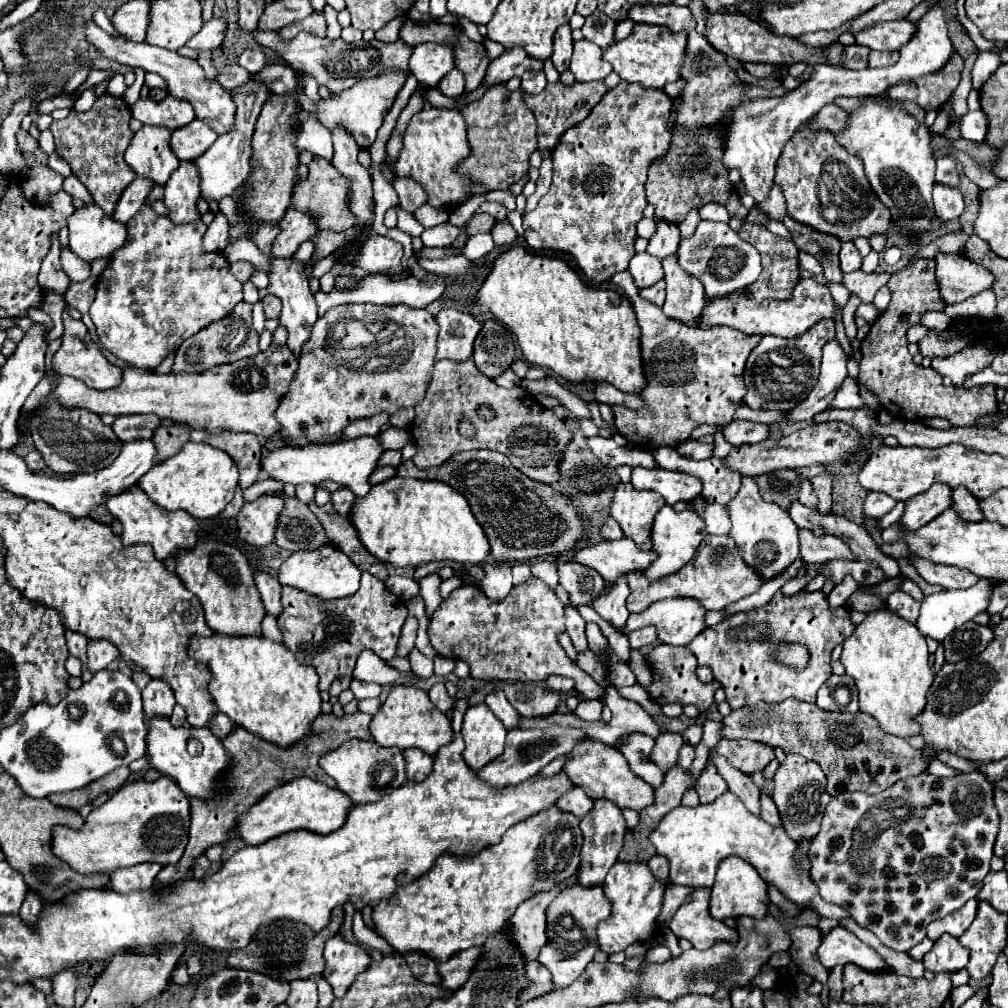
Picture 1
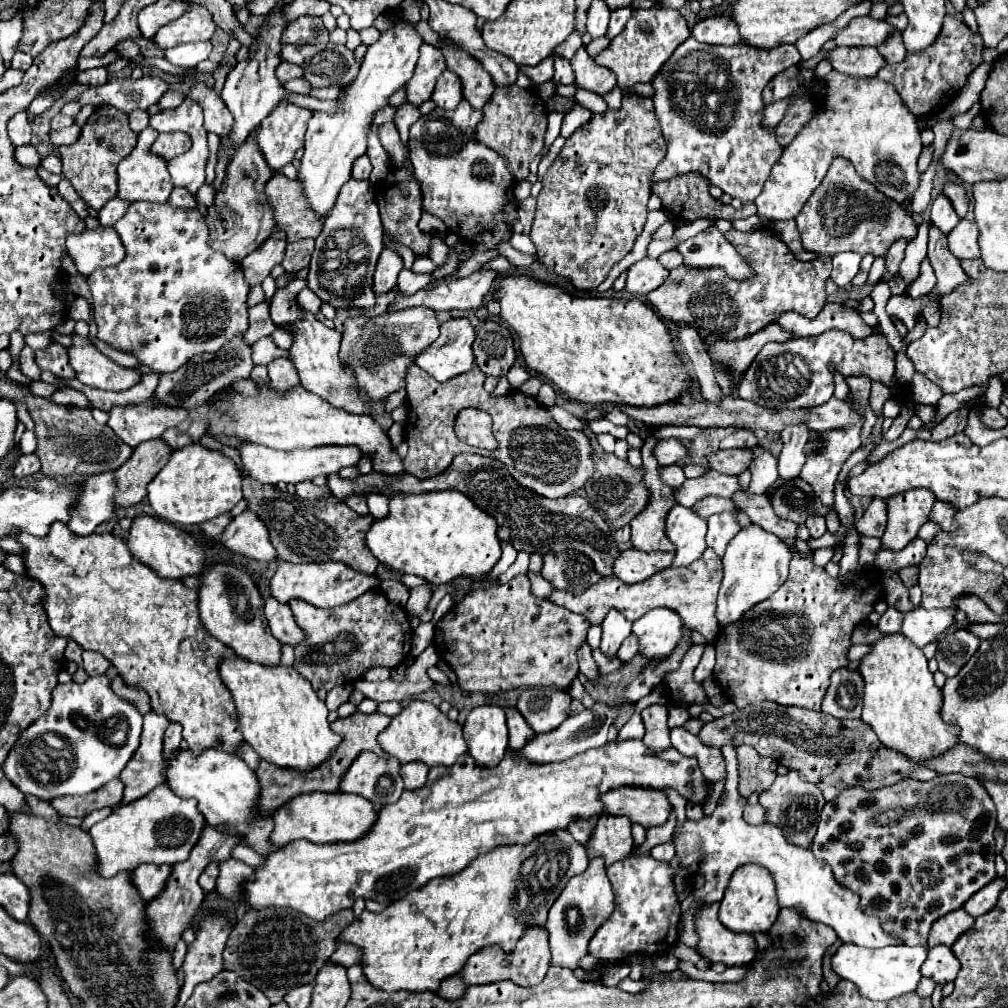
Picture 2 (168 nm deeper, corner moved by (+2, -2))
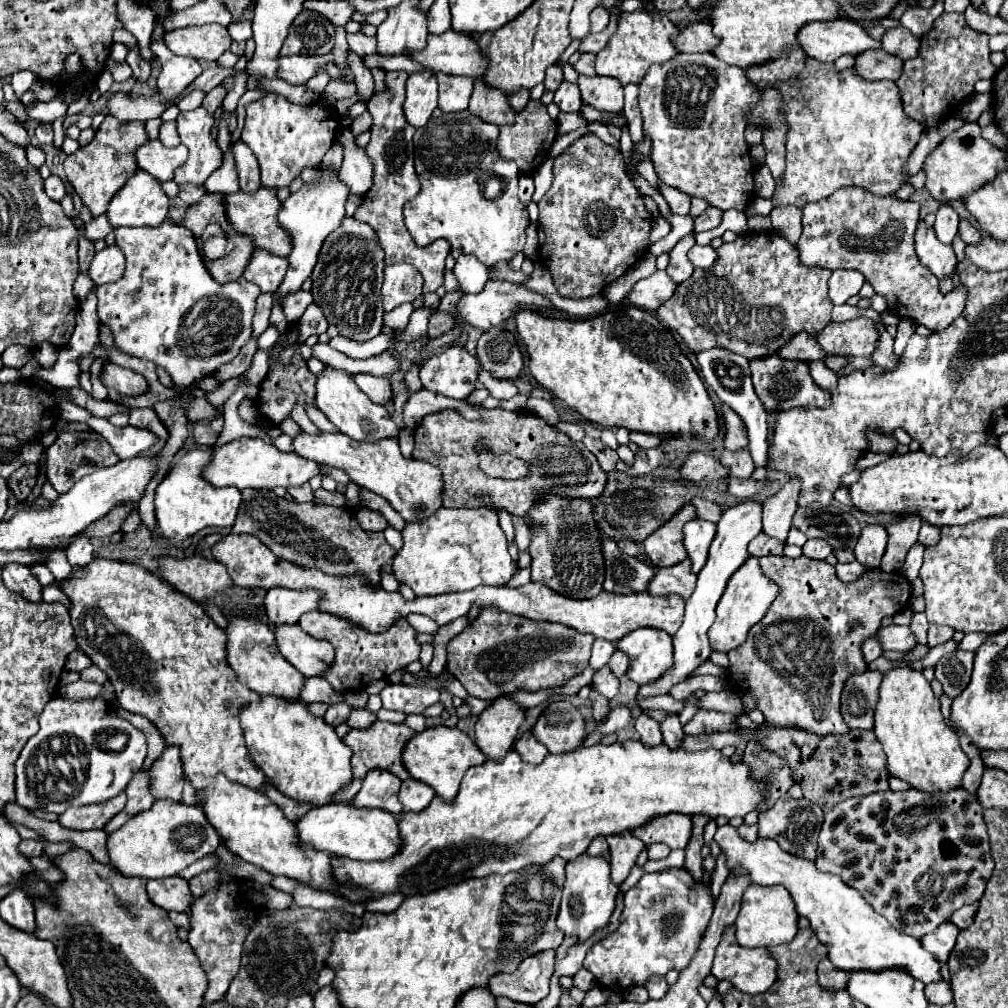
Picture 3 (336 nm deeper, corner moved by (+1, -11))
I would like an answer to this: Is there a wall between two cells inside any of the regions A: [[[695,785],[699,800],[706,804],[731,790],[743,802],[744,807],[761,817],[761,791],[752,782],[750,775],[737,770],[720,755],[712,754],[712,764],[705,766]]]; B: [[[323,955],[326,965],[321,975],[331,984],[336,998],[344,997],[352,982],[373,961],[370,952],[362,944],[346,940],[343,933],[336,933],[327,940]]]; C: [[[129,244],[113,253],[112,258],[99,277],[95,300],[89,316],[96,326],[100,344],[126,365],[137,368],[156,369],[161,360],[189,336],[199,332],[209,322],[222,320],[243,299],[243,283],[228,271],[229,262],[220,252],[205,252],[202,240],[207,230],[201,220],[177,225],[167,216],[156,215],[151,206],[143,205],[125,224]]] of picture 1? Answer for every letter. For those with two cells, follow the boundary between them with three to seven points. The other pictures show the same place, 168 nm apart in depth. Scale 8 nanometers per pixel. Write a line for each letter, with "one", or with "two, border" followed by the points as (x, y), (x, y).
A: two, border (712, 764), (721, 776), (729, 788)
B: one
C: one

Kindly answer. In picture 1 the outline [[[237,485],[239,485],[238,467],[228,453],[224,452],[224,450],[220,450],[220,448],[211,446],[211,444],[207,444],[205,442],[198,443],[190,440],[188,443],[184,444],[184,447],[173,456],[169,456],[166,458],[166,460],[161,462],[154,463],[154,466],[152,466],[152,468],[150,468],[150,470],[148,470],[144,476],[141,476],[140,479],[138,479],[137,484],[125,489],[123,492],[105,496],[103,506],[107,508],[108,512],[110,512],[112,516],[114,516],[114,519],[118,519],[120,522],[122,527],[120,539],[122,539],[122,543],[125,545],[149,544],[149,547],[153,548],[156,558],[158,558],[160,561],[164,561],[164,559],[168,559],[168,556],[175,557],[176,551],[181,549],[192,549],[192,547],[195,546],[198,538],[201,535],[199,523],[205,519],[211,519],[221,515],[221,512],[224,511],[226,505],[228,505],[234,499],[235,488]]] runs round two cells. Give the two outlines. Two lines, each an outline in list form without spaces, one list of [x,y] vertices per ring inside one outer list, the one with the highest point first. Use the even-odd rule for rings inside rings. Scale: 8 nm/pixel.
[[[190,440],[173,456],[154,463],[137,483],[161,508],[186,511],[201,522],[221,515],[226,505],[234,499],[235,488],[239,485],[239,471],[237,464],[224,450]]]
[[[138,483],[123,492],[105,496],[103,506],[120,522],[122,543],[149,544],[160,561],[168,559],[168,556],[175,557],[175,552],[181,549],[192,549],[201,535],[198,519],[193,519],[186,511],[167,511],[161,508],[138,486]]]

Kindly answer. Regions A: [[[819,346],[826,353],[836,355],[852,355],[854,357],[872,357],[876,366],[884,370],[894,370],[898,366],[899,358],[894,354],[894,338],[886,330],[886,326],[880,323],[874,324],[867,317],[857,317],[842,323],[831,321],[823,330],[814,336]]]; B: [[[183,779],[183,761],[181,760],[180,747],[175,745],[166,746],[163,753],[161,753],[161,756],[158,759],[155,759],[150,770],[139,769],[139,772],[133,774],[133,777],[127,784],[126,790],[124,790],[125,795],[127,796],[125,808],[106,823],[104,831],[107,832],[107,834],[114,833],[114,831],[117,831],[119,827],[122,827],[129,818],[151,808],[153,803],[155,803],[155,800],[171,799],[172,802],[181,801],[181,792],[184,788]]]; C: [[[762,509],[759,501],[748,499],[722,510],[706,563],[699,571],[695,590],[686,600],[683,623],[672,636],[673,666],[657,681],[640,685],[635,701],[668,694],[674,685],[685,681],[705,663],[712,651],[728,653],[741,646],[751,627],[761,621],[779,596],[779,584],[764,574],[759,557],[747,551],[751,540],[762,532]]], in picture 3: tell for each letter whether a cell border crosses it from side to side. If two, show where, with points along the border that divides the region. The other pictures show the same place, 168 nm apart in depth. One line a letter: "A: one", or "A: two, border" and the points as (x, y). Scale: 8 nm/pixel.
A: two, border (875, 324), (877, 338), (870, 356)
B: two, border (150, 770), (150, 792), (156, 799)
C: two, border (748, 554), (726, 582), (716, 603), (715, 618), (707, 631), (712, 650)

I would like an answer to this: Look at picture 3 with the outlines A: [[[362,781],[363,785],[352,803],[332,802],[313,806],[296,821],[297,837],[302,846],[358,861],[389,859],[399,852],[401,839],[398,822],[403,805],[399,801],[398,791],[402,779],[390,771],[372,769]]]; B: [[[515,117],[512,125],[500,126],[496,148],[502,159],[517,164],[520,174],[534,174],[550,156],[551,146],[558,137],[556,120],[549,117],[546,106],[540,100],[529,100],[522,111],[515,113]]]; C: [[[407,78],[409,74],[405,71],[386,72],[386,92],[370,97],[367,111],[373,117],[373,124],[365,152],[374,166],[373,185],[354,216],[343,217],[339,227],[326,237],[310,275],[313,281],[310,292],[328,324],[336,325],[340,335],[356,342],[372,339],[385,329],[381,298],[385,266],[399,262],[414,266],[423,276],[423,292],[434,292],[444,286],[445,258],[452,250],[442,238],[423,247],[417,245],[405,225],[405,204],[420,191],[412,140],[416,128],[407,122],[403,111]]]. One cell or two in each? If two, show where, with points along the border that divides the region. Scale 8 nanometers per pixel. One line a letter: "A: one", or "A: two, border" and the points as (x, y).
A: two, border (352, 803), (356, 806), (382, 808), (398, 817)
B: one
C: two, border (354, 215), (373, 229), (382, 248), (386, 265)

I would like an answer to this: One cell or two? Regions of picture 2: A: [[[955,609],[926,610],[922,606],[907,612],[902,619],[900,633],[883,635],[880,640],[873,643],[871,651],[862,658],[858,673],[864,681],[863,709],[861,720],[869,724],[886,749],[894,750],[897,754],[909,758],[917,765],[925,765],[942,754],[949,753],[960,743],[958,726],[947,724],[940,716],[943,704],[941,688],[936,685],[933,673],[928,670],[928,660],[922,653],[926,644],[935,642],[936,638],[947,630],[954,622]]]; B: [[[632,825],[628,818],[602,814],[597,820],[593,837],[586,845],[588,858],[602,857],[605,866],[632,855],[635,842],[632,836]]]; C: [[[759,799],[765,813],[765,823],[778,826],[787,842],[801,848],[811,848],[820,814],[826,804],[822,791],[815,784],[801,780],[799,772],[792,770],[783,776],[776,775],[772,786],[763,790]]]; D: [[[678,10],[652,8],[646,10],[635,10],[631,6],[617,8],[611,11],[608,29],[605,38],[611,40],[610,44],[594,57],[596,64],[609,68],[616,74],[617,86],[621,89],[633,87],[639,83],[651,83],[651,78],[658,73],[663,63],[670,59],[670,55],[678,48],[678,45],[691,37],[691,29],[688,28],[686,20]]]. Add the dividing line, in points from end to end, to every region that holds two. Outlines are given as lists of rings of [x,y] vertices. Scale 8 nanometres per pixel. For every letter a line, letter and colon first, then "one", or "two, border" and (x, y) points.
A: two, border (900, 633), (917, 647), (921, 648)
B: one
C: one
D: two, border (634, 9), (623, 28), (611, 40)

